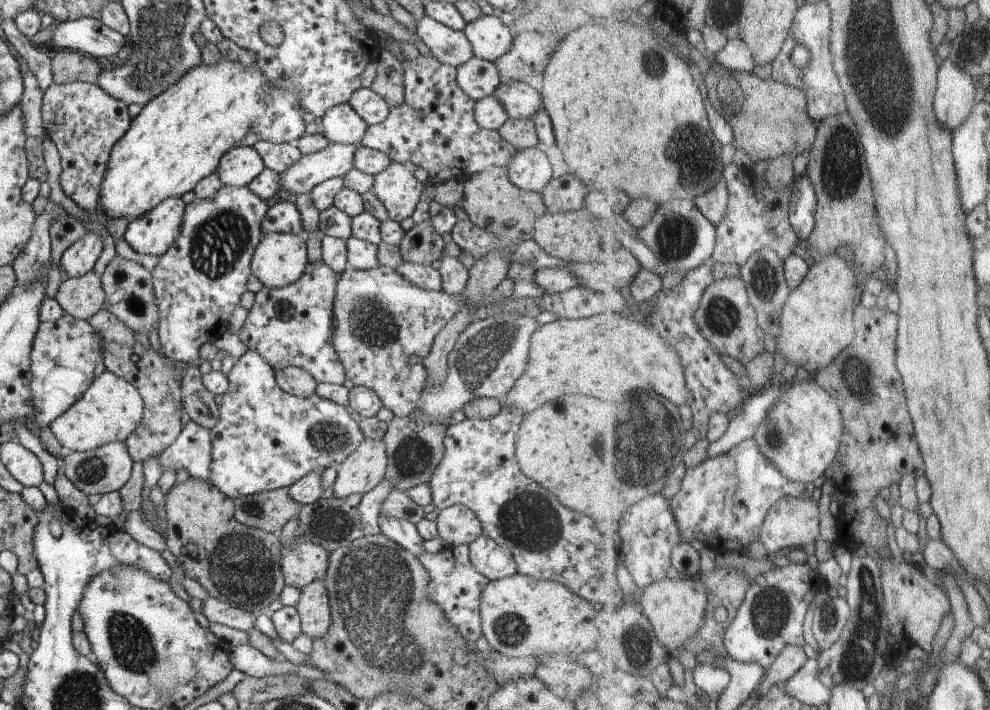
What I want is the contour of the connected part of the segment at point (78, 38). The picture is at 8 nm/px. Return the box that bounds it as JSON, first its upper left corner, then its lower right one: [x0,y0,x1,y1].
[51,17,128,59]

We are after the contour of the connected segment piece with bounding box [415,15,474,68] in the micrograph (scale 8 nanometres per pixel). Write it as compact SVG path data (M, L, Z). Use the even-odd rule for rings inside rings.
M424 15L415 30L433 56L444 64L458 68L473 57L473 50L464 31L455 31L436 19Z

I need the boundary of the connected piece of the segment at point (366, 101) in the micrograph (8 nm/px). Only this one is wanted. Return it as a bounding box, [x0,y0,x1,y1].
[347,86,392,127]

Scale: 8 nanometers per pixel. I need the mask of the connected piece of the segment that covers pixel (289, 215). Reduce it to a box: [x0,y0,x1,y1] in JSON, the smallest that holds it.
[261,198,304,236]

